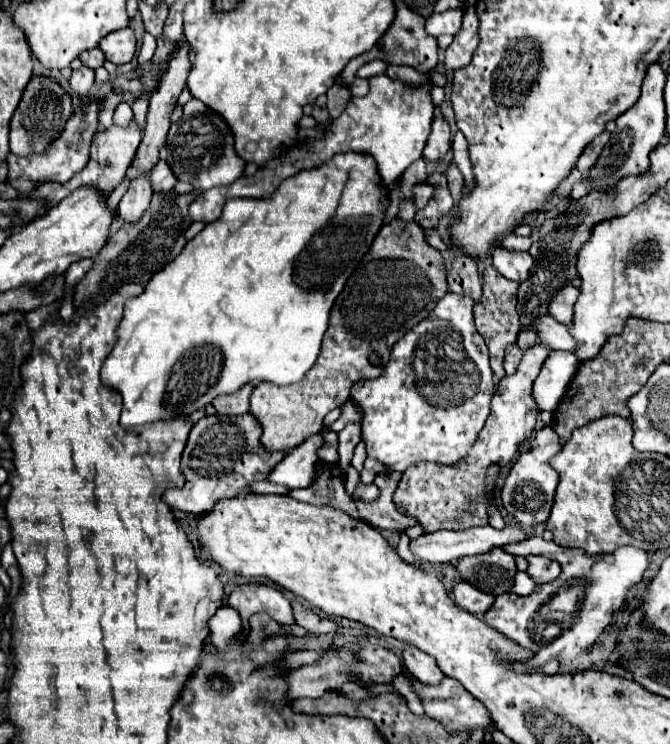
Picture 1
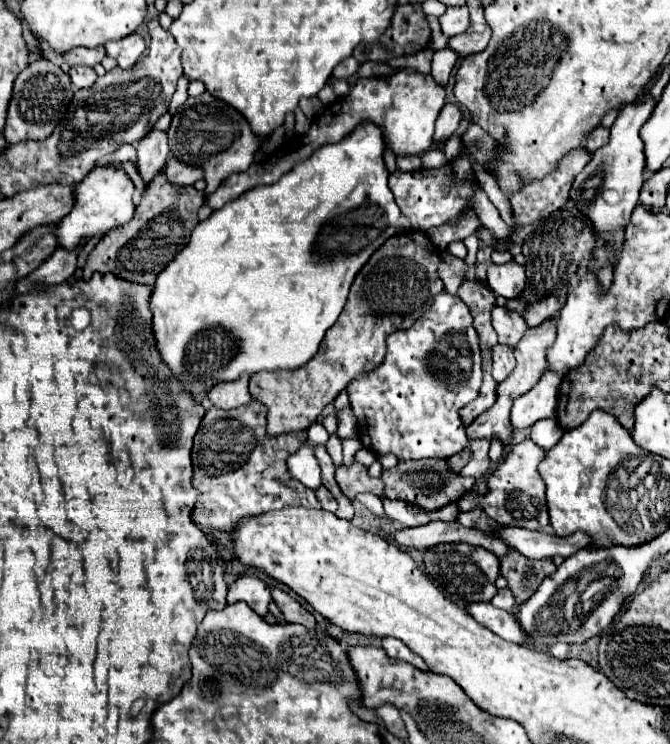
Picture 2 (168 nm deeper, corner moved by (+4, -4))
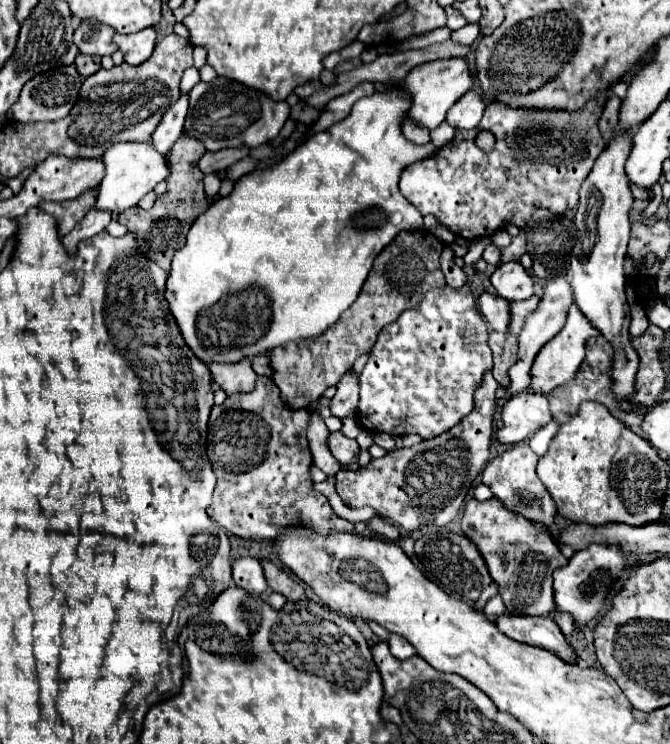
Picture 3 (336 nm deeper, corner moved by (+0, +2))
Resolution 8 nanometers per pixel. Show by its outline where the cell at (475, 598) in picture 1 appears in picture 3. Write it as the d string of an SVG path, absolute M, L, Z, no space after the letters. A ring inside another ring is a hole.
M503 613L495 623L501 633L519 643L547 649L567 663L575 661L573 647L565 641L563 633L551 617L511 617L509 613Z

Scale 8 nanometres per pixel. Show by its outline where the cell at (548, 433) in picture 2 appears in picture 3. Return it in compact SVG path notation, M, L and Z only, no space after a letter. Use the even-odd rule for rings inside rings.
M551 421L551 423L547 423L543 429L539 429L539 431L529 439L531 449L533 449L539 457L547 451L547 447L549 447L551 439L555 437L555 431L559 431L559 425L555 425L555 423Z

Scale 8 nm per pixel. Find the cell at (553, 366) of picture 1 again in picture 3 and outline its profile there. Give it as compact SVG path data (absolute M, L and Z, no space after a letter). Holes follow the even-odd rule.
M529 389L521 391L505 403L501 419L503 427L495 433L499 443L521 443L527 435L533 435L551 421L547 397L543 393L531 393Z

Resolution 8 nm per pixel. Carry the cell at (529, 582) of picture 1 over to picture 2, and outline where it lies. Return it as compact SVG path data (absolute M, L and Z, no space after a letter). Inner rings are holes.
M505 587L505 589L501 589L501 591L491 599L491 605L493 605L493 607L499 607L499 609L505 609L505 611L513 611L515 599L511 597L511 591Z

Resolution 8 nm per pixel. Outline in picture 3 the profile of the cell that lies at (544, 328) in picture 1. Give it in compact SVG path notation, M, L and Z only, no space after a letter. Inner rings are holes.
M483 293L479 297L479 309L485 315L485 319L491 323L495 331L507 333L507 325L511 323L511 307L509 301L503 301L503 297L495 293Z

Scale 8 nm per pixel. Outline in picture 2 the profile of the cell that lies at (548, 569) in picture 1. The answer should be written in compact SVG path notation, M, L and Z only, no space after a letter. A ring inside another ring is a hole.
M509 547L509 553L499 559L501 575L507 579L507 587L511 589L515 603L525 603L541 585L541 581L555 571L555 563L551 559L527 559L517 549Z

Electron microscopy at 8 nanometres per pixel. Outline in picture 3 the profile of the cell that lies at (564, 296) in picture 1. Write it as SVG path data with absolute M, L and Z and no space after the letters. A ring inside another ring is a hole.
M533 295L527 301L515 301L515 303L511 303L511 327L509 327L509 333L511 335L519 335L521 333L527 315L537 309L539 301L541 301L541 297L539 295Z

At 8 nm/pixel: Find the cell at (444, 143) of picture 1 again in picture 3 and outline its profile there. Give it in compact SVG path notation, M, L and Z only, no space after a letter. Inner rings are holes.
M469 91L465 93L447 113L447 123L455 129L473 129L479 125L481 117L483 117L483 109L485 109L485 103L483 99Z

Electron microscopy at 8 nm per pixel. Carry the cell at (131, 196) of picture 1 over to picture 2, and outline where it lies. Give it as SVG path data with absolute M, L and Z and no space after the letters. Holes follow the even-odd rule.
M153 129L137 143L137 161L139 161L139 173L145 183L151 183L151 179L159 173L159 169L165 167L169 155L167 145L167 131Z

